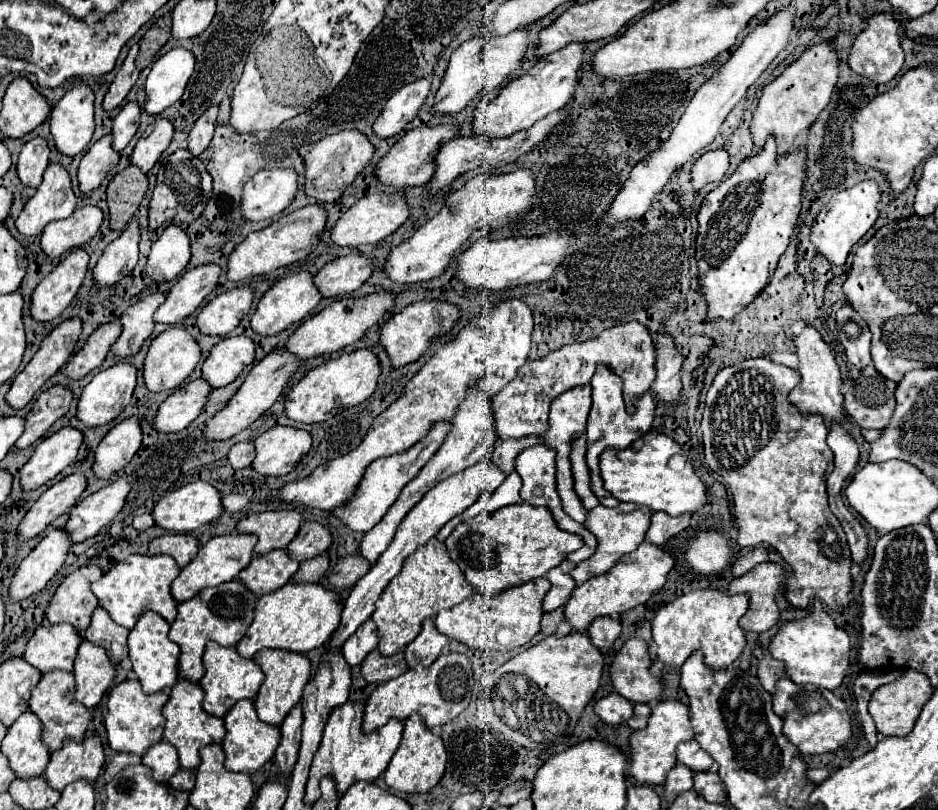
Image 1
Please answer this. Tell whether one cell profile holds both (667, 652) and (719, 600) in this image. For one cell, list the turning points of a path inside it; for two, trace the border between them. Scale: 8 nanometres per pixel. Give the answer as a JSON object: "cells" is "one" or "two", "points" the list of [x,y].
{"cells":"one","points":[[683,640]]}

